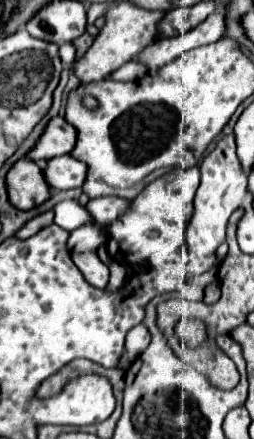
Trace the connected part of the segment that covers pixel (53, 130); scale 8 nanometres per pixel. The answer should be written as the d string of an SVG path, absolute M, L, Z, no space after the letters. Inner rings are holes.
M54 116L44 128L36 146L28 152L28 158L38 162L38 160L50 160L54 156L70 154L74 142L76 142L76 130L62 116Z

